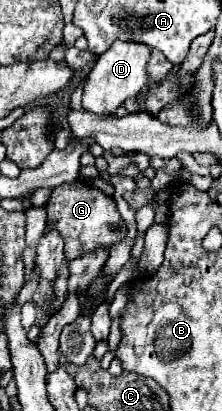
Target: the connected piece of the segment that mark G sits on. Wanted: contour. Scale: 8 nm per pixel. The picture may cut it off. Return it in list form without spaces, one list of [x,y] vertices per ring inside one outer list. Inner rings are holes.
[[[82,181],[56,187],[46,203],[46,211],[48,211],[48,225],[56,227],[66,241],[64,247],[66,259],[76,259],[102,245],[112,247],[126,237],[126,225],[122,223],[122,217],[116,209],[116,201],[98,189],[88,189],[86,183]],[[112,223],[118,223],[122,227],[118,231],[112,231],[110,229]]]

